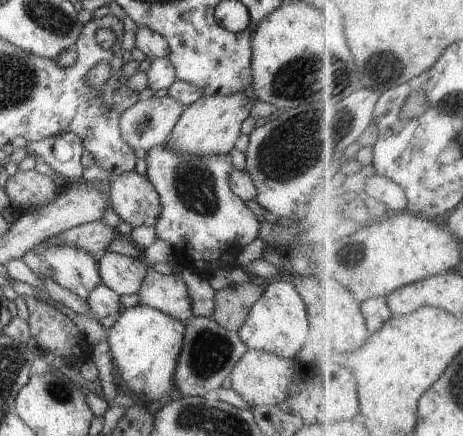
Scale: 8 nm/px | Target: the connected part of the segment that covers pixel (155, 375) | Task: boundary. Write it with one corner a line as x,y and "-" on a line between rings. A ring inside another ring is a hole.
142,304
127,308
117,317
114,325
107,330
107,342
115,365
117,387
127,394
126,398
129,403
142,403
147,408
156,409
160,406
162,396
175,390
173,387
174,372
183,346
184,332
185,324
179,319

